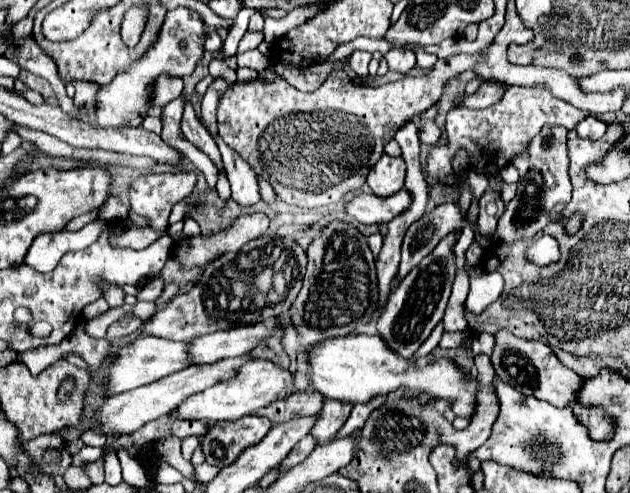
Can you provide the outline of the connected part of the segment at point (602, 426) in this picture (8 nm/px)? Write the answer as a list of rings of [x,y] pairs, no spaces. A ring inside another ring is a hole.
[[[582,408],[582,410],[574,410],[576,418],[590,430],[590,436],[594,440],[608,440],[612,438],[612,420],[608,420],[608,416],[604,416],[604,412],[596,410],[596,408]]]

